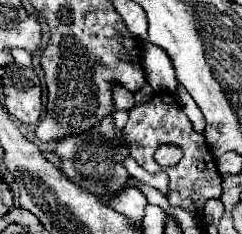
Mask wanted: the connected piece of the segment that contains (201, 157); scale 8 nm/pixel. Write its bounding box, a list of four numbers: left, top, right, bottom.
[122,93,222,215]

